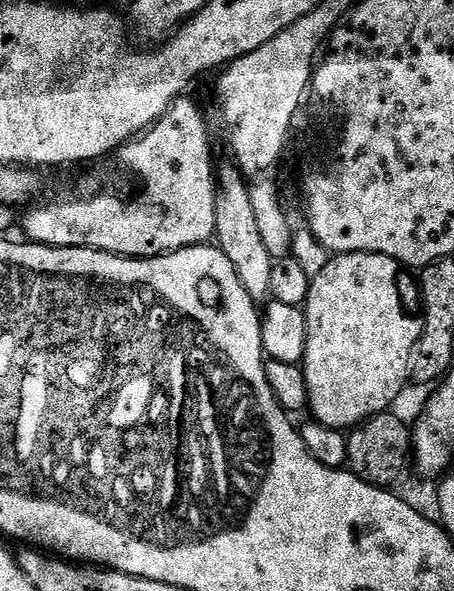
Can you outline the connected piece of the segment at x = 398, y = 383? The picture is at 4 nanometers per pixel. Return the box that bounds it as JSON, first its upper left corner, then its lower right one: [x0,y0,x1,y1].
[303,252,421,430]

